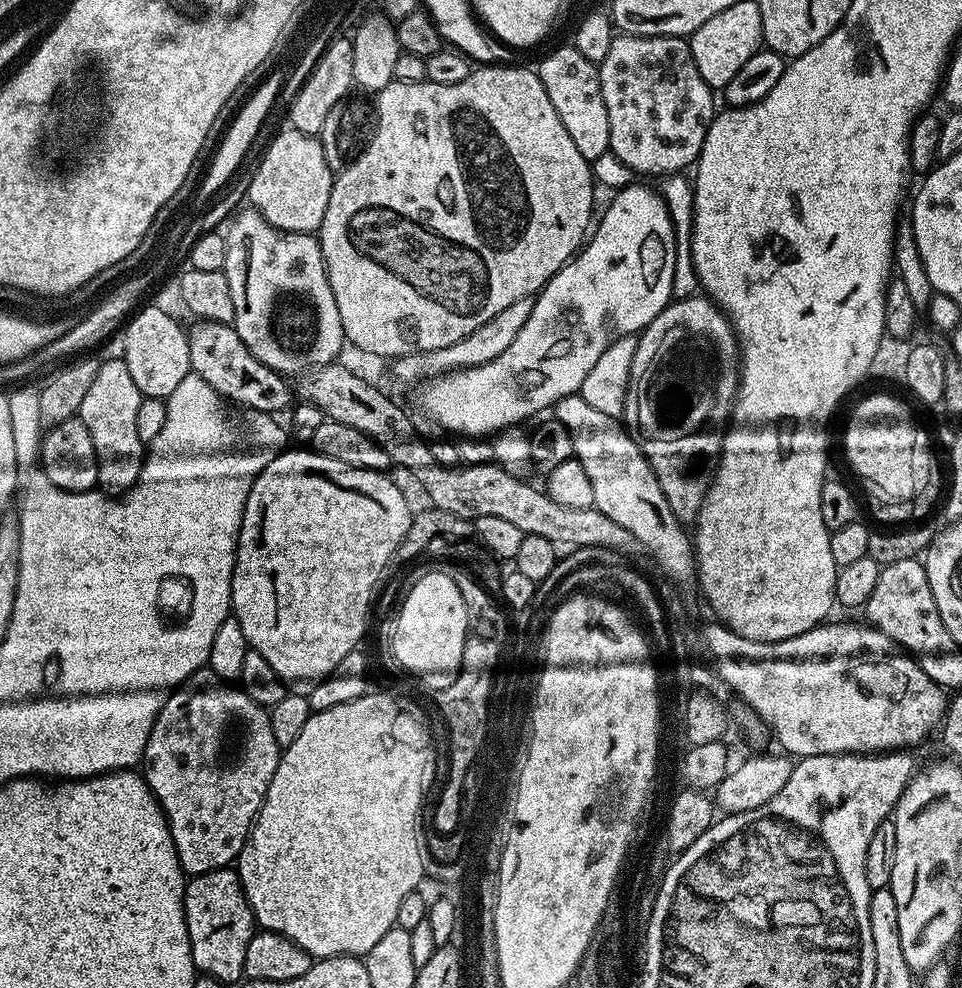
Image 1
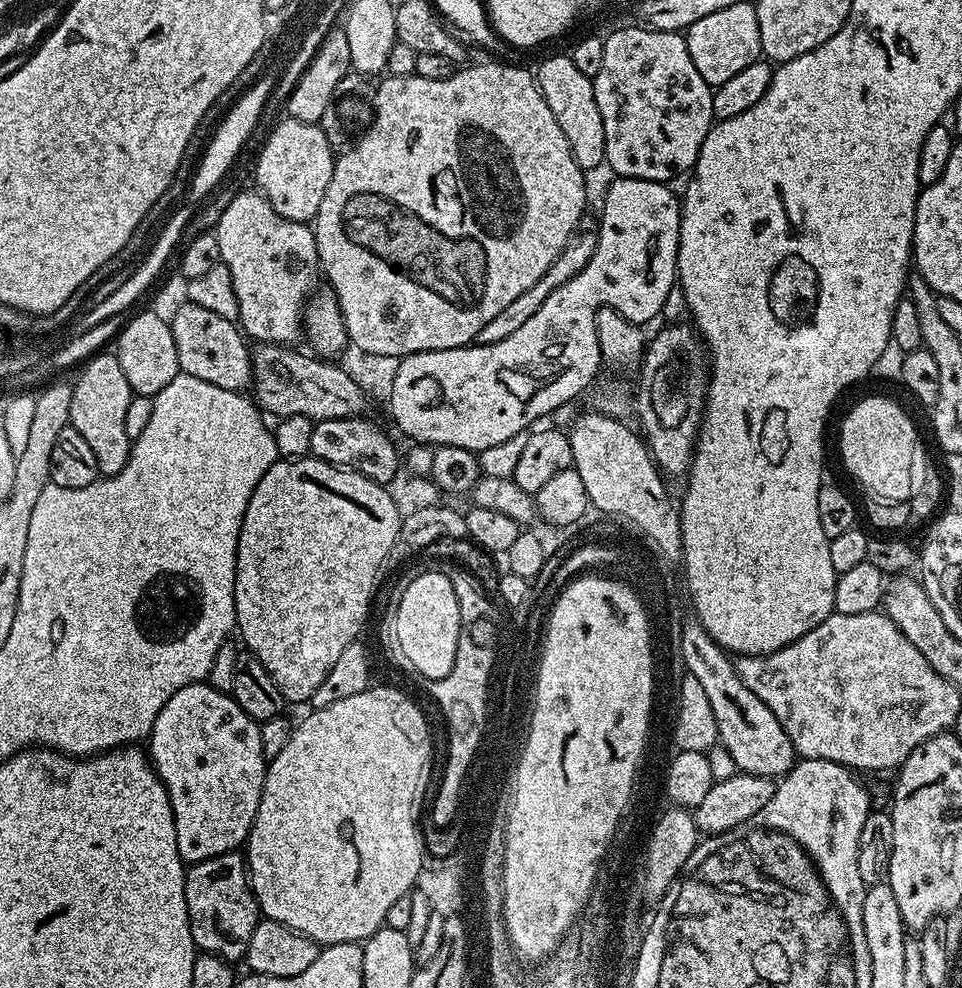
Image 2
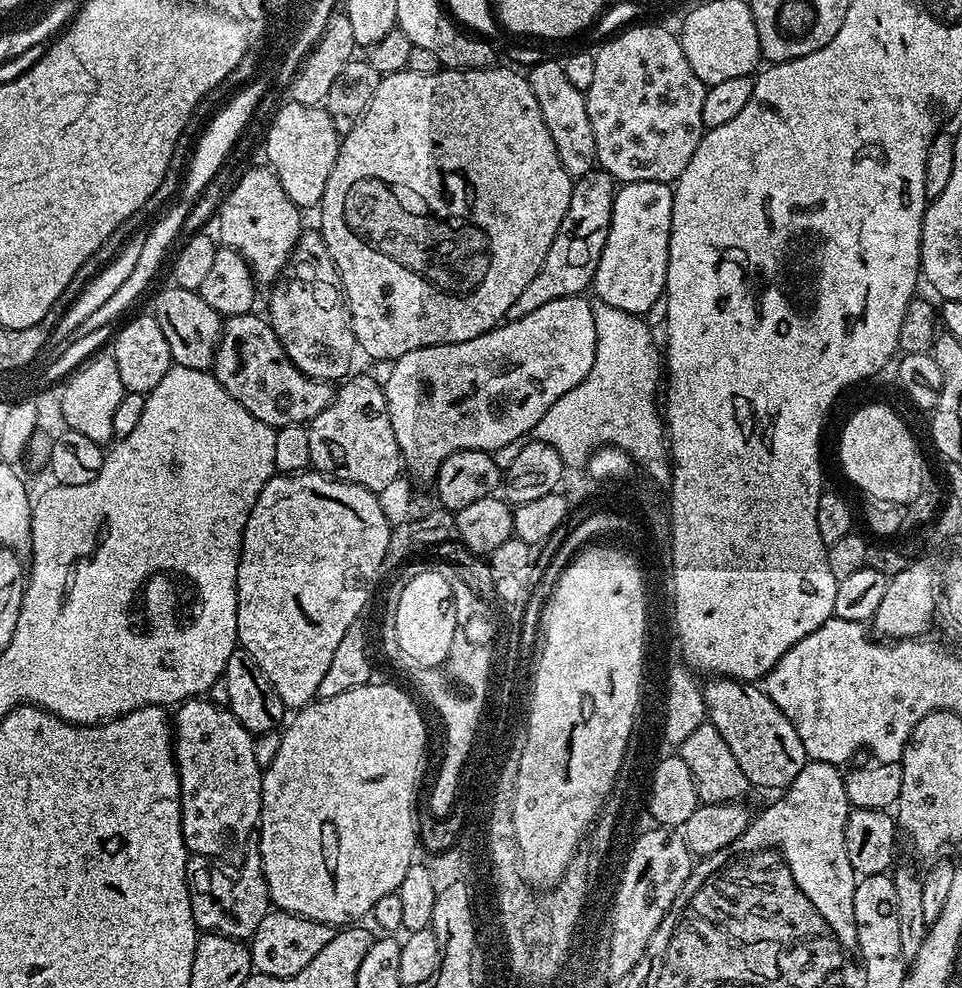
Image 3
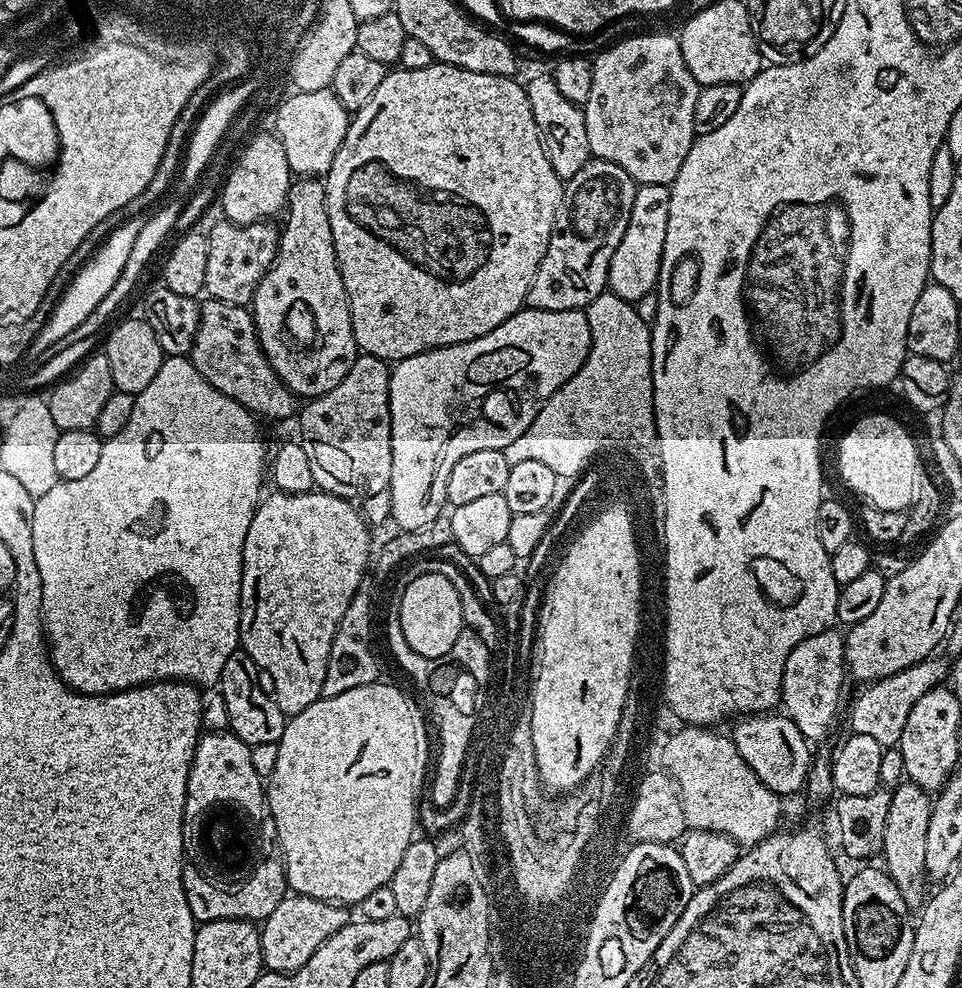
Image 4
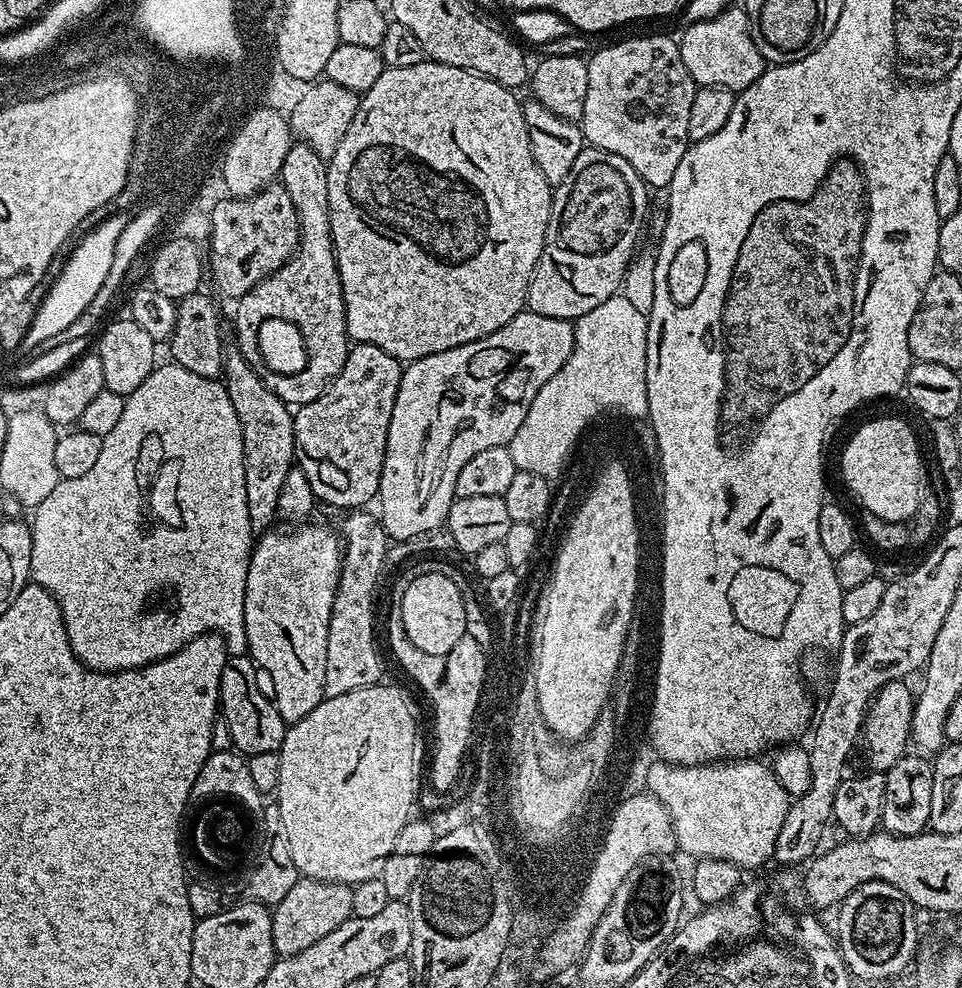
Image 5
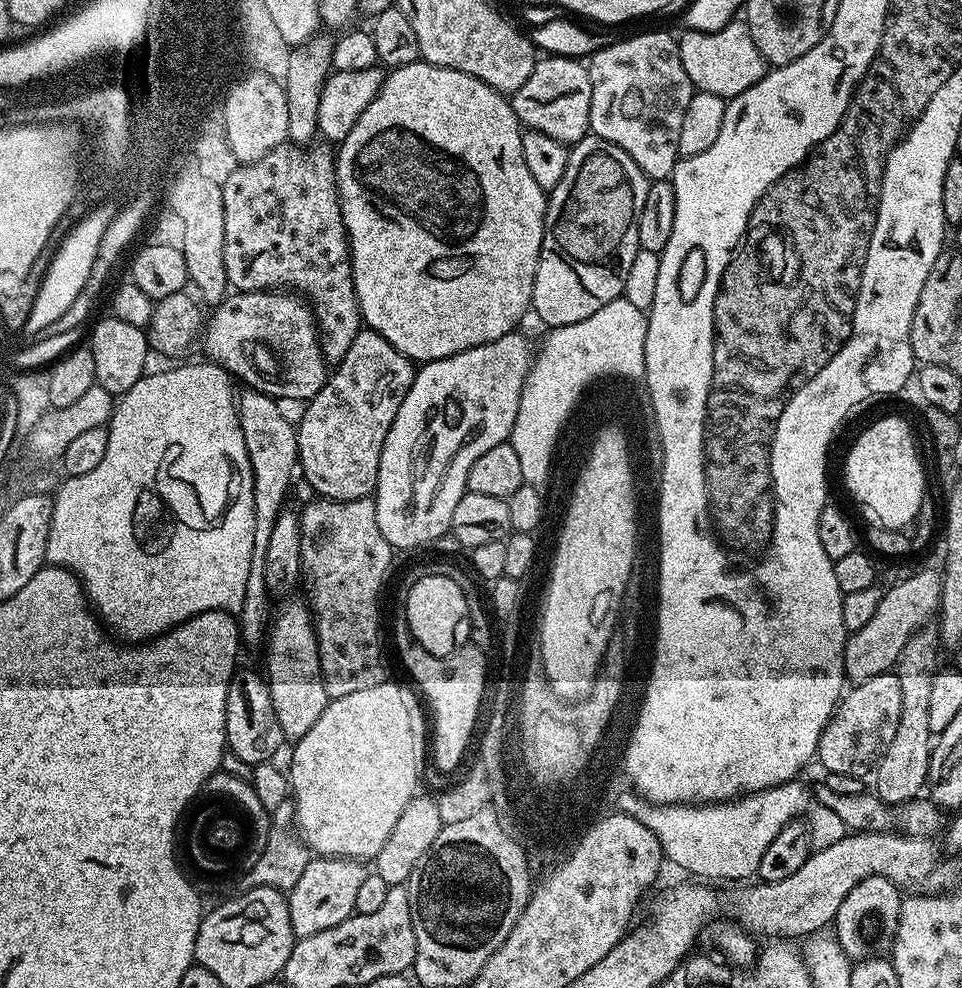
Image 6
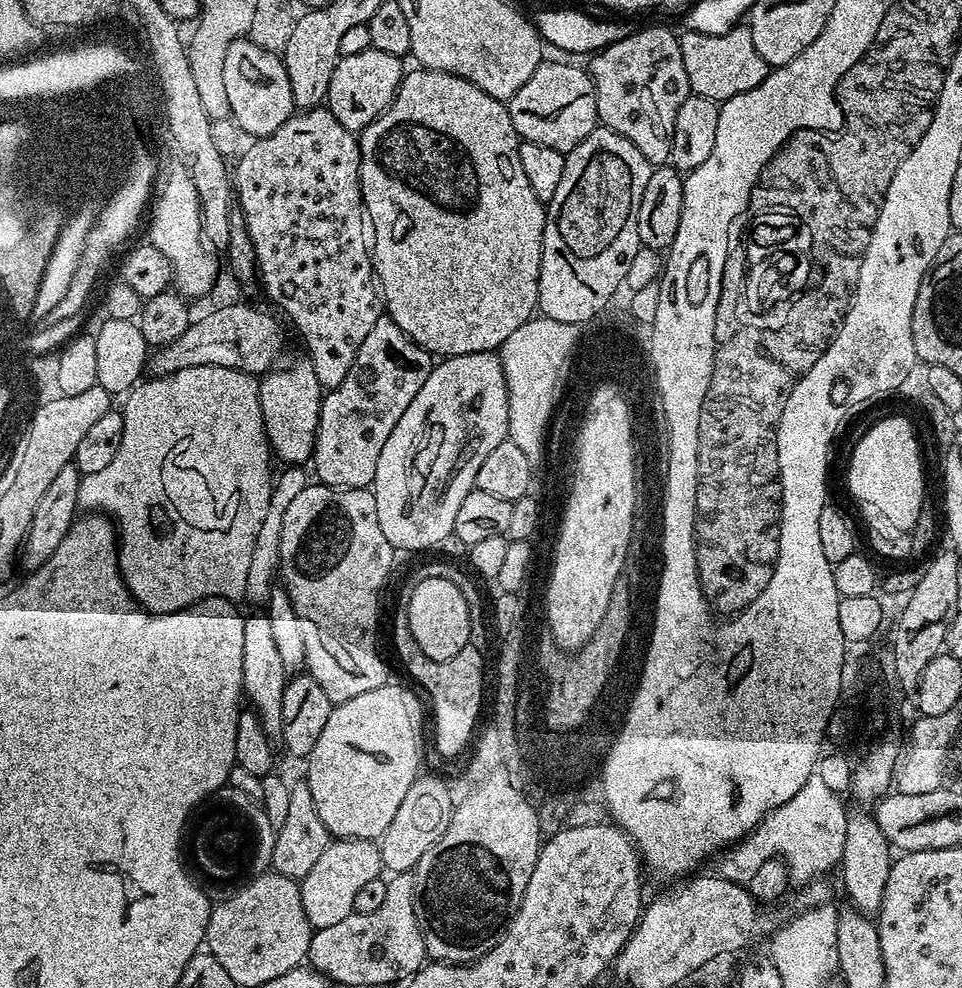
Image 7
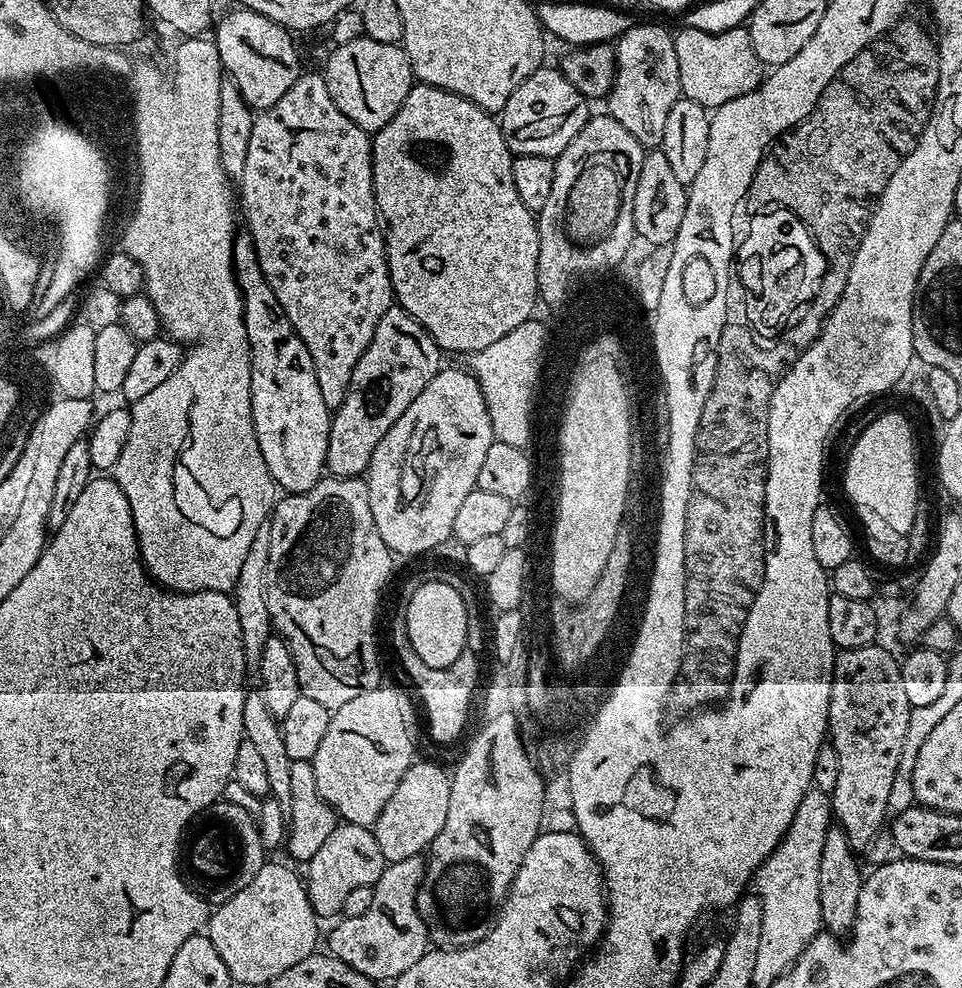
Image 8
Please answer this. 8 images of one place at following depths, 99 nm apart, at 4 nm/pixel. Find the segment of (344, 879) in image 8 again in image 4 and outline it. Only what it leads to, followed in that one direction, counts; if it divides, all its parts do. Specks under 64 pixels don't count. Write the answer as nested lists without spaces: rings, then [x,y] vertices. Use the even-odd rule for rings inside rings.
[[[289,894],[278,902],[274,914],[270,914],[262,922],[260,941],[262,942],[262,958],[264,967],[270,972],[293,972],[306,962],[310,962],[310,954],[326,942],[342,926],[350,923],[349,909],[342,904],[333,904],[330,900],[319,900],[309,896]]]

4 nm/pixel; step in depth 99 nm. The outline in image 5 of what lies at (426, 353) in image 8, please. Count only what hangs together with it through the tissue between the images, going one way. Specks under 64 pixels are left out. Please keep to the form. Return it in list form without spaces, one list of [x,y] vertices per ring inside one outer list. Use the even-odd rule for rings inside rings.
[[[353,343],[348,350],[346,358],[346,366],[342,366],[342,370],[338,374],[338,378],[334,378],[334,382],[327,390],[318,398],[314,398],[314,402],[299,405],[295,409],[293,415],[293,434],[295,463],[302,470],[302,474],[306,474],[306,478],[310,478],[310,490],[314,490],[317,501],[333,504],[336,508],[344,508],[343,510],[360,510],[368,503],[377,499],[380,491],[380,479],[382,478],[382,462],[386,454],[386,438],[390,430],[390,414],[394,414],[394,402],[398,398],[398,386],[400,385],[400,374],[402,371],[401,361],[396,360],[390,354],[386,354],[386,350],[378,350],[378,346],[370,346],[369,344]]]

